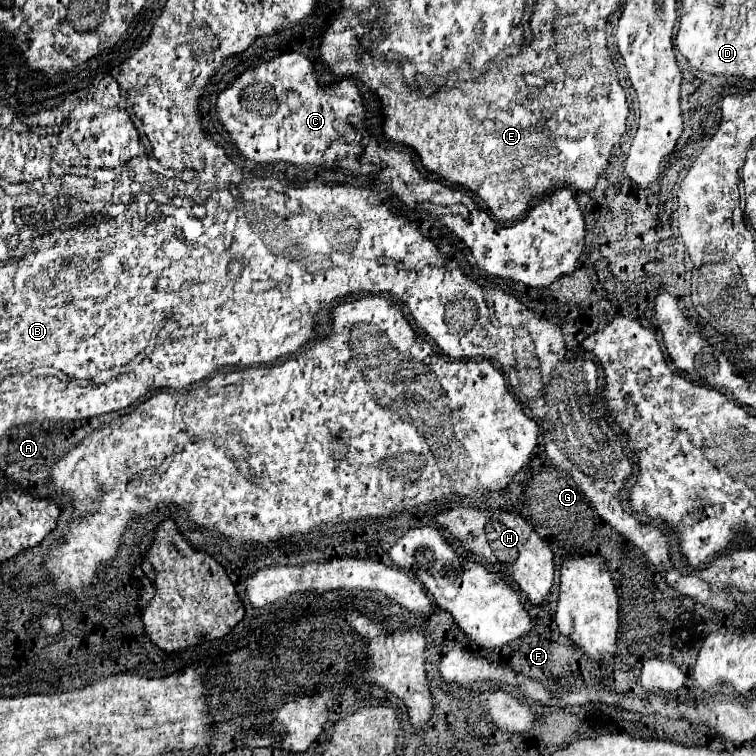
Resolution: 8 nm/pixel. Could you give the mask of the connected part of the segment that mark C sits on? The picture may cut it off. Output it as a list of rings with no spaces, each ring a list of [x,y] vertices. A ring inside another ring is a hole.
[[[282,54],[270,60],[256,60],[252,68],[244,70],[236,80],[218,94],[216,118],[224,132],[234,140],[234,146],[256,164],[286,162],[292,166],[308,166],[320,162],[326,168],[326,146],[332,138],[344,136],[348,142],[361,141],[362,136],[344,117],[367,114],[364,99],[352,80],[342,80],[338,86],[320,86],[312,62],[304,54]]]

